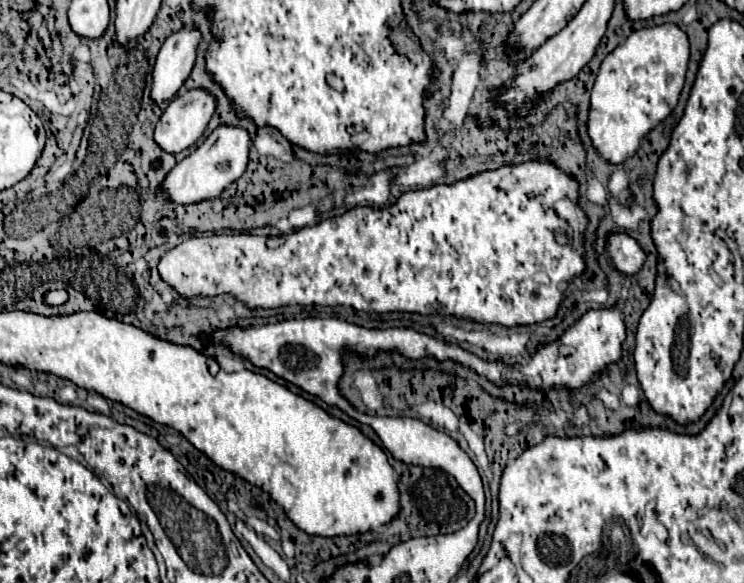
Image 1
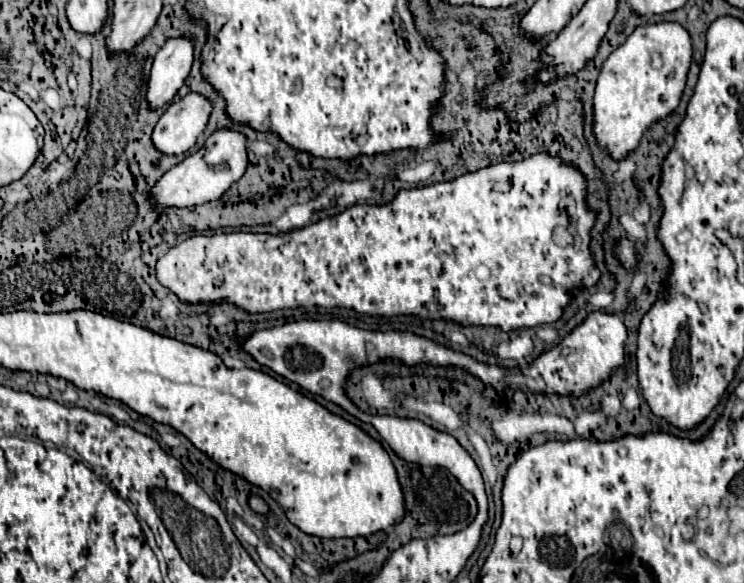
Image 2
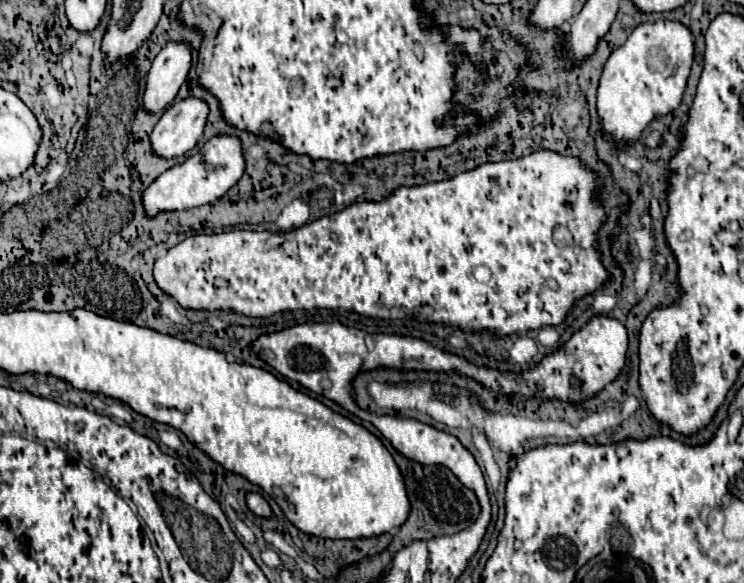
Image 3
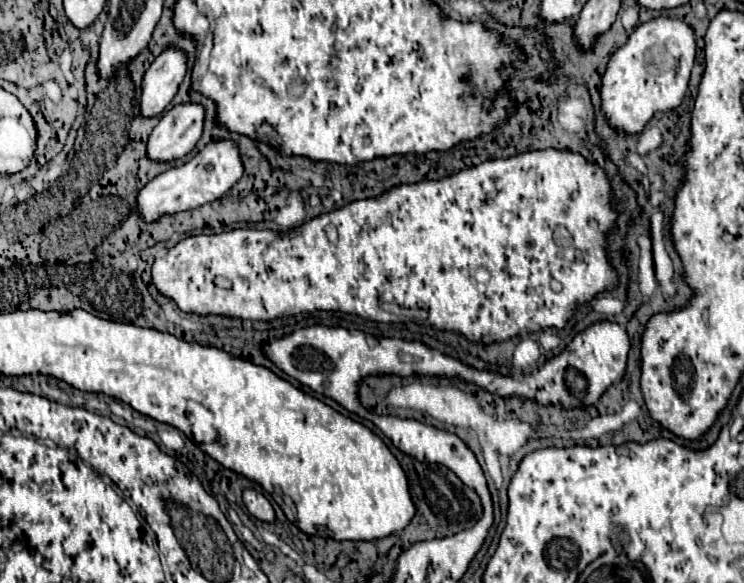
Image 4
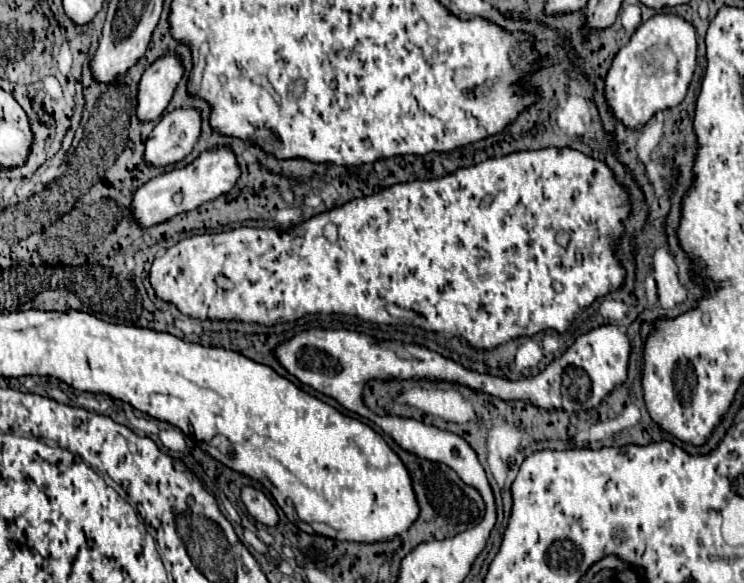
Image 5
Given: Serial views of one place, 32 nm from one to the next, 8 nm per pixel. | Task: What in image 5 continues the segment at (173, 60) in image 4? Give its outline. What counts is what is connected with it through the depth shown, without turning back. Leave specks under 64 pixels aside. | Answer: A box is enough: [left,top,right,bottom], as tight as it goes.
[136,56,184,122]

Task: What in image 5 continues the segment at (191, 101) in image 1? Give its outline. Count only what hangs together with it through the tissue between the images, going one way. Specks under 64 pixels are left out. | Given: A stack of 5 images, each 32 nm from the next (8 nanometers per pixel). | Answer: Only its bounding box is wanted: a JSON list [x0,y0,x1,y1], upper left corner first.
[144,108,200,166]

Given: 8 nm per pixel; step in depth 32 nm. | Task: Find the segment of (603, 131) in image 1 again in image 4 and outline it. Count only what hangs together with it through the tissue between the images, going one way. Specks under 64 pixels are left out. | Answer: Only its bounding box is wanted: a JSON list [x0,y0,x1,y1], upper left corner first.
[602,16,696,134]

